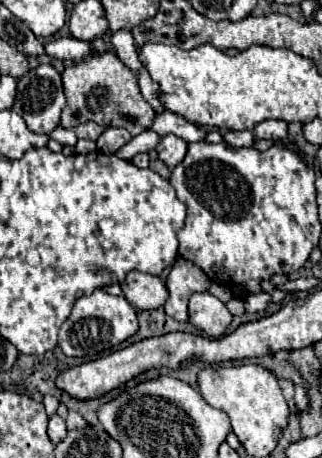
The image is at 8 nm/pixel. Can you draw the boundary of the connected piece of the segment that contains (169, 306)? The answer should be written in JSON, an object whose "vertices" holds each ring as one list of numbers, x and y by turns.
{"vertices":[[180,257,176,259,170,275,166,277,166,289,168,289,168,299,164,303,166,315,178,321,186,321,190,295,196,291,208,291,210,279,194,263]]}

